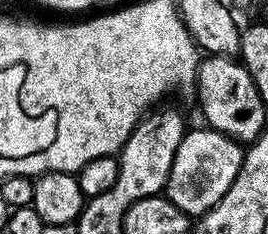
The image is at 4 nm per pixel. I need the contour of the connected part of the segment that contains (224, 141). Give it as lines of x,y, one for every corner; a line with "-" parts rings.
201,128
191,129
180,140
180,148
176,148
176,160
172,160
172,172
164,187
165,197
170,199
180,212
191,216
206,214
222,199
224,192
232,188
232,180
242,167
243,147
222,134
219,130

